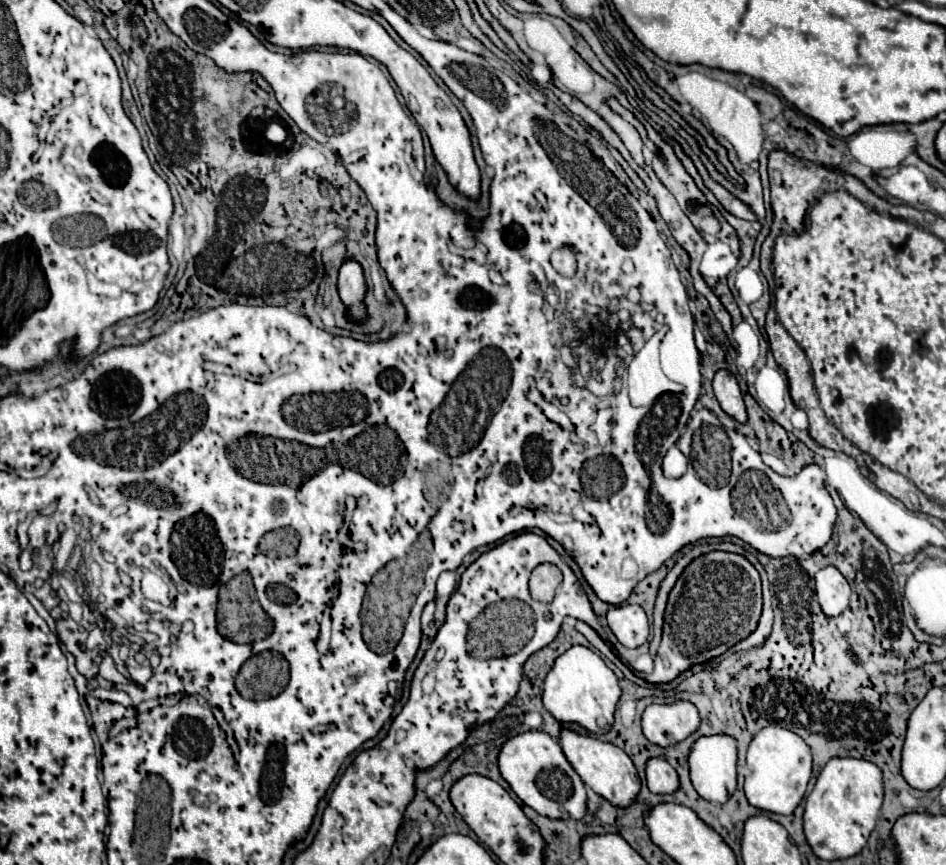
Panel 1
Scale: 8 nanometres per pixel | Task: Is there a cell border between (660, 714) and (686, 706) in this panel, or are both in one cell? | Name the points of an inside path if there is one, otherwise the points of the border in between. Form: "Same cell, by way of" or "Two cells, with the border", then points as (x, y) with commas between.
Same cell, by way of (673, 712)

